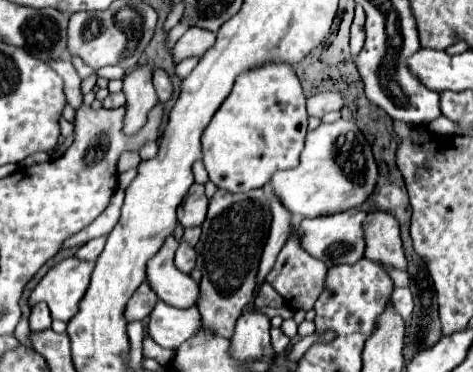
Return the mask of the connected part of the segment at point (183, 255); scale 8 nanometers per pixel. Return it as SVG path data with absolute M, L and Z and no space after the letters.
M179 241L177 253L175 253L175 265L183 273L191 273L191 269L195 267L195 251L191 245L187 245L187 241Z

